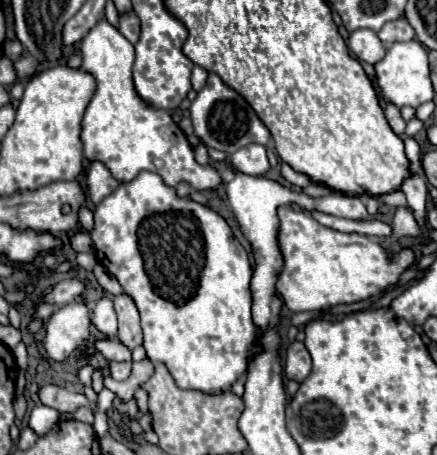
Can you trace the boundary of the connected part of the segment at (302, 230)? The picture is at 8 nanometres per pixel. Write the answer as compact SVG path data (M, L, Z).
M280 206L278 218L280 218L278 246L280 246L284 266L276 280L276 292L292 312L318 312L336 304L352 304L352 302L364 300L372 294L378 294L386 286L396 284L400 274L414 262L412 250L402 250L394 258L388 258L382 246L378 242L368 240L368 236L342 234L336 230L324 228L308 212L296 212L290 206Z

